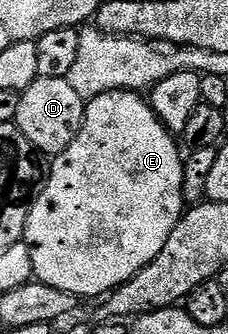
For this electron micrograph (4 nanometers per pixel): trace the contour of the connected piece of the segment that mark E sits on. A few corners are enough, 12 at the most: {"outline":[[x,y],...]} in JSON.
{"outline":[[137,91],[90,100],[34,196],[34,278],[91,299],[165,249],[176,136]]}

